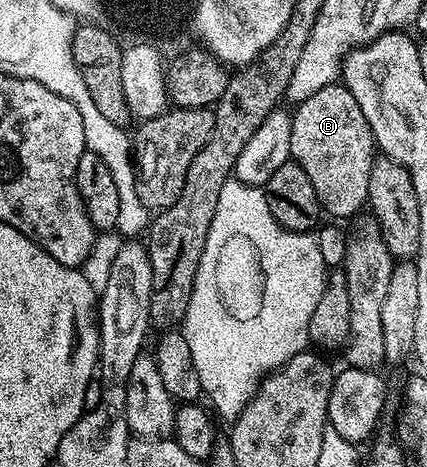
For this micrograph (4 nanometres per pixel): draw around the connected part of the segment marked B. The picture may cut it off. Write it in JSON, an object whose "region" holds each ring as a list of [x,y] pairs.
{"region":[[[335,83],[328,87],[320,87],[316,95],[308,95],[308,99],[297,102],[293,110],[290,126],[292,135],[290,136],[290,156],[308,174],[308,179],[312,179],[312,188],[318,196],[319,206],[326,209],[334,217],[350,217],[353,213],[361,214],[367,204],[368,179],[372,173],[372,163],[376,156],[376,146],[374,136],[368,127],[368,119],[364,119],[364,111],[360,111],[360,103],[352,99],[352,91],[348,91],[346,86]]]}

